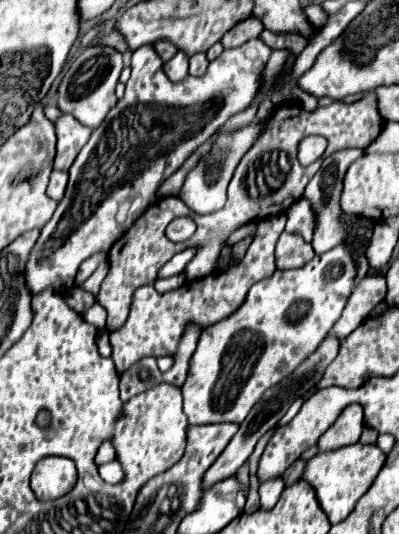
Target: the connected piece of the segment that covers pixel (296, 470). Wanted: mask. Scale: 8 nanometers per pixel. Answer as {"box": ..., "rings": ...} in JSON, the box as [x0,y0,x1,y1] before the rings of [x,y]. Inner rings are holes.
{"box":[282,460,308,486],"rings":[[[296,460],[286,472],[284,472],[284,476],[282,476],[282,480],[284,480],[284,484],[288,486],[288,484],[294,484],[300,480],[302,476],[302,470],[304,470],[304,466],[308,464],[308,460]]]}

